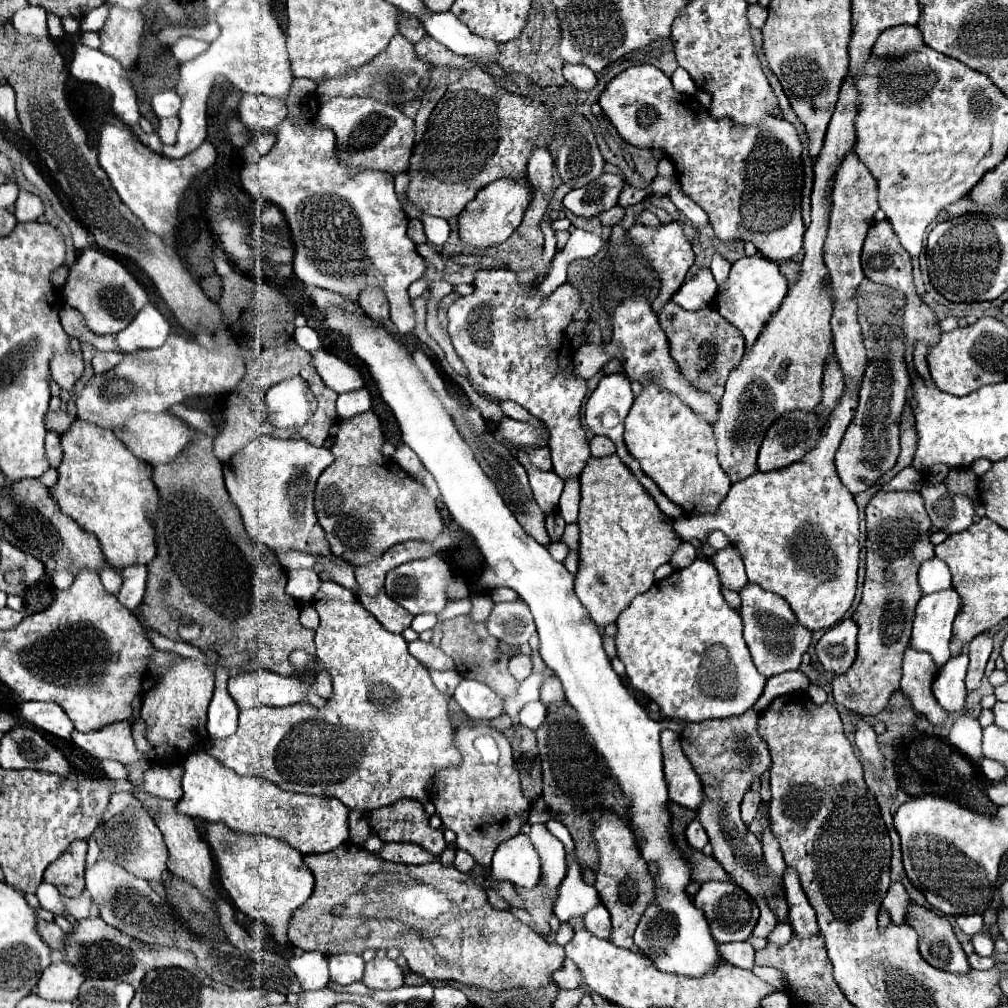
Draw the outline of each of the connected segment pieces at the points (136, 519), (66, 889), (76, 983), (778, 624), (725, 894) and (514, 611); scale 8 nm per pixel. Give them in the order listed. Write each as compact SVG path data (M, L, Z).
M76 419L68 433L62 435L62 449L64 457L58 467L60 479L50 489L52 499L60 505L64 513L68 513L84 531L94 533L100 541L100 549L104 559L114 569L126 569L130 565L146 565L156 555L154 535L152 535L152 523L148 511L156 507L156 487L152 483L152 469L142 459L136 459L110 429L102 429L98 425L92 425L88 421Z
M86 839L70 843L68 851L60 859L52 861L44 871L44 881L52 883L64 897L78 897L84 891L84 863L86 863Z
M52 963L44 969L36 993L50 1001L74 1001L78 989L84 983L84 975L70 963Z
M748 583L748 587L744 587L738 595L742 599L738 613L744 623L744 641L750 649L756 669L764 677L774 677L778 673L798 669L802 663L802 653L808 651L812 637L808 629L798 627L790 605L776 593L768 593L754 583Z
M704 881L694 895L694 905L706 915L710 933L718 943L746 941L758 921L758 907L754 899L732 881Z
M520 599L510 603L496 603L490 617L486 619L486 627L490 635L512 647L528 643L528 639L536 633L530 609Z

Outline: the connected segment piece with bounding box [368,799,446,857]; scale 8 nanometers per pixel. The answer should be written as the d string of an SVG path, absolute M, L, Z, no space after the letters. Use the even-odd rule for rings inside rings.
M402 799L392 805L374 809L368 813L370 829L384 841L408 841L422 845L432 855L440 855L446 847L440 829L428 825L428 815L424 805L414 799Z

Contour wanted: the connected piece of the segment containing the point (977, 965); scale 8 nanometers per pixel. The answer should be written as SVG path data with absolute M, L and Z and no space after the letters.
M972 953L972 955L968 955L968 963L970 963L972 969L990 969L990 967L994 967L996 959L994 957L982 957L982 955Z

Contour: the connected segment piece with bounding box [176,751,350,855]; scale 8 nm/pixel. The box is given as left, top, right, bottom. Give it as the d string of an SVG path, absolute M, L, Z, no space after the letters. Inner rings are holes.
M194 751L186 755L182 761L184 775L182 788L184 797L178 801L178 811L188 817L198 817L206 823L224 823L228 829L244 835L268 835L276 837L296 851L310 855L310 853L328 853L342 845L348 839L348 809L338 799L328 797L316 797L316 795L304 795L304 793L290 793L282 791L270 781L264 781L260 777L242 777L228 767L222 767L216 759L208 757L204 751Z

